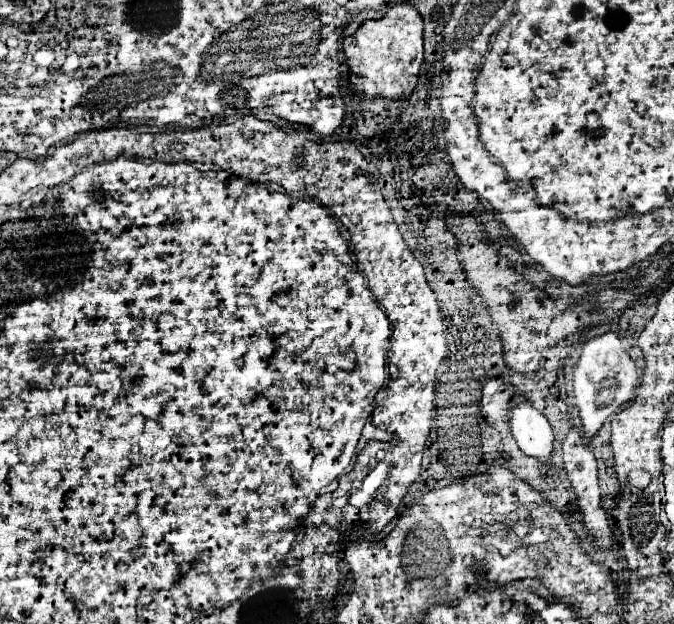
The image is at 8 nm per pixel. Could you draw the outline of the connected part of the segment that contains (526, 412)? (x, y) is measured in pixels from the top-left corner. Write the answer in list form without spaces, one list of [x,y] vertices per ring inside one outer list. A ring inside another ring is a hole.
[[[519,404],[511,410],[511,432],[519,444],[519,448],[543,464],[549,464],[553,454],[553,430],[549,420],[531,406]]]

